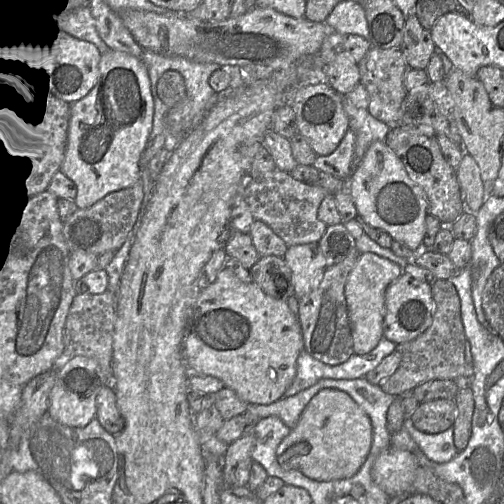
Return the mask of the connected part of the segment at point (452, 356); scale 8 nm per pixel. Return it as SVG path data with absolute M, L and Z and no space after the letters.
M435 280L431 285L435 312L431 325L418 337L397 344L401 355L398 369L379 384L387 394L404 396L414 388L432 380L454 380L464 376L466 370L465 344L467 341L461 317L461 302L457 290L449 280Z

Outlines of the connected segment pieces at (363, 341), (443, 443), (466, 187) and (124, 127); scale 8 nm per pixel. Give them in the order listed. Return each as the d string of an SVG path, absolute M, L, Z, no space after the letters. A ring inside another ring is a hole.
M359 254L345 285L345 299L351 323L354 354L369 353L384 337L385 292L387 287L402 273L403 269L399 265L377 254Z
M406 418L404 428L431 462L445 463L459 453L454 444L453 427L438 434L427 434L419 431L410 418Z
M464 153L460 165L456 169L456 176L466 209L476 213L487 195L481 179L480 168L469 154Z
M110 50L101 56L99 62L99 76L96 85L83 98L70 102L70 113L68 121L67 138L63 146L61 157L59 159L59 168L76 186L76 196L74 202L77 208L86 208L94 204L96 201L102 199L109 193L122 190L133 186L141 179L140 158L144 149L147 146L149 136L152 131L154 116L154 99L151 91L151 82L145 64L141 58L137 58L125 52Z

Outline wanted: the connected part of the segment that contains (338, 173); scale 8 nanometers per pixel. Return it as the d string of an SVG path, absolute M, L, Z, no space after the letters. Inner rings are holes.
M348 129L335 151L327 156L317 156L313 167L336 178L349 180L355 142L355 133Z

